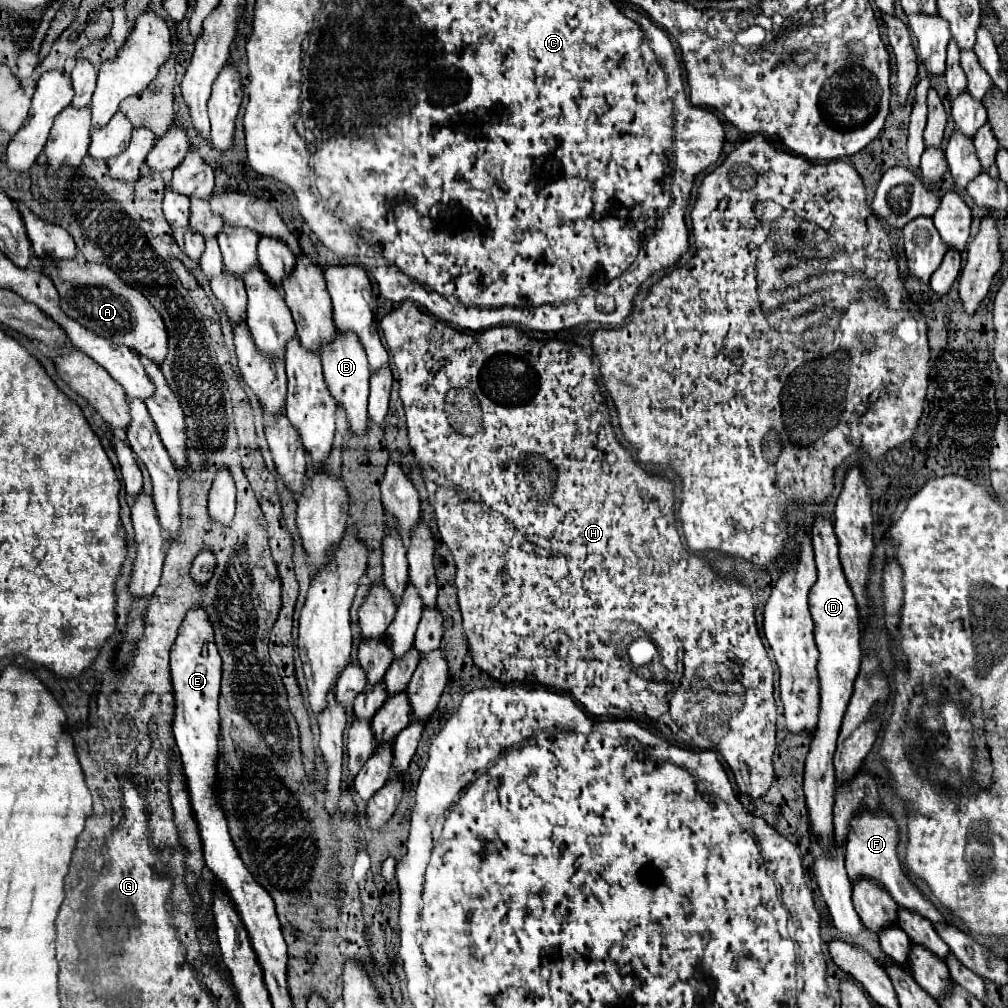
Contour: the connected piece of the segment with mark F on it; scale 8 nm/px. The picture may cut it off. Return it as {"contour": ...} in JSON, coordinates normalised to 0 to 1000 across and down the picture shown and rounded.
{"contour":[[[856,804],[854,810],[848,810],[848,813],[844,813],[844,827],[842,827],[842,837],[838,845],[838,861],[844,875],[856,873],[856,871],[868,873],[868,877],[872,877],[876,883],[884,887],[890,899],[896,899],[902,905],[908,905],[924,913],[926,919],[938,917],[934,905],[898,869],[894,855],[890,851],[890,819],[876,804],[870,804],[870,806]]]}

